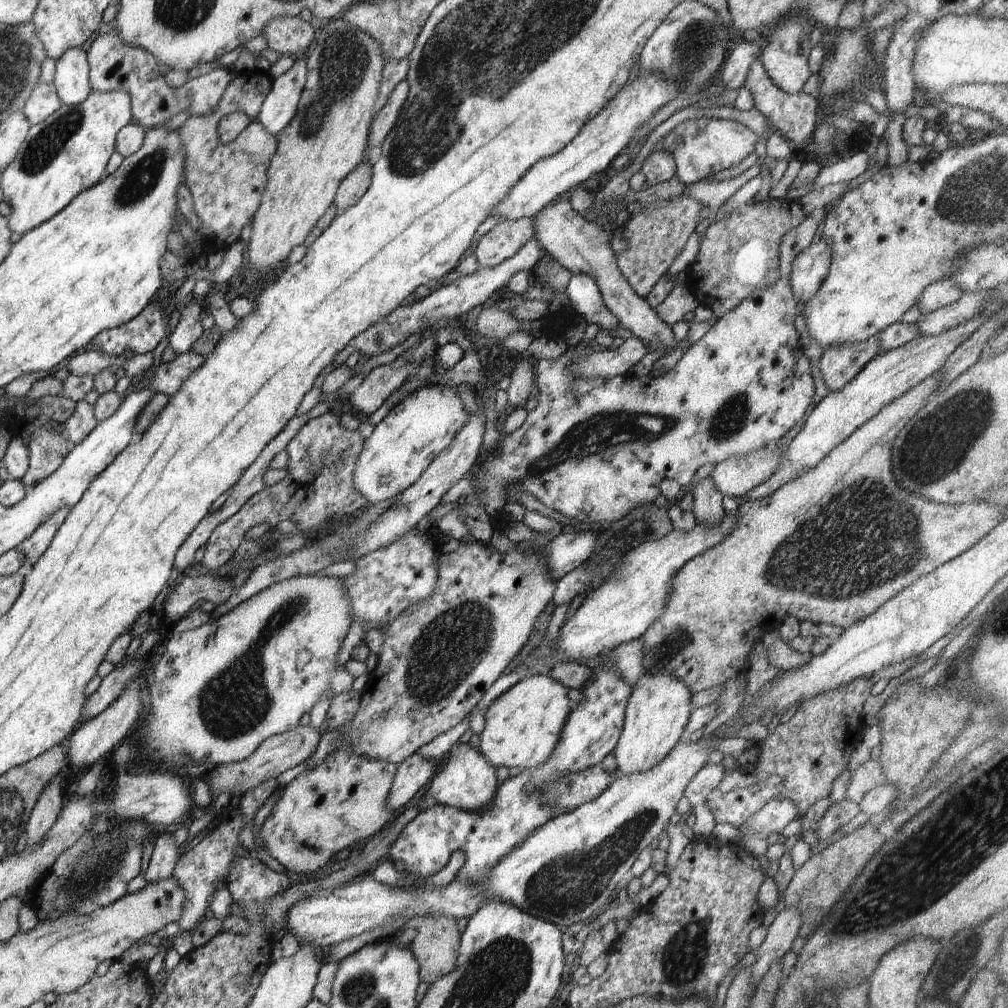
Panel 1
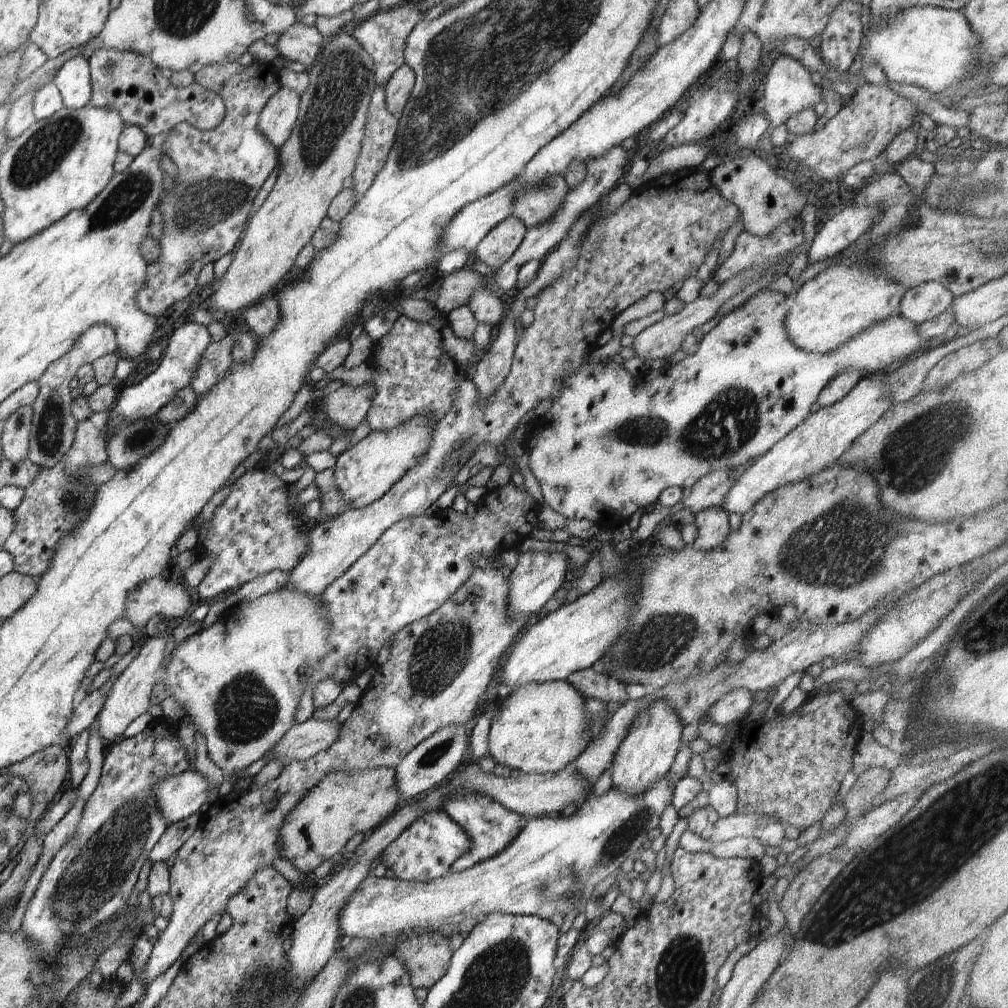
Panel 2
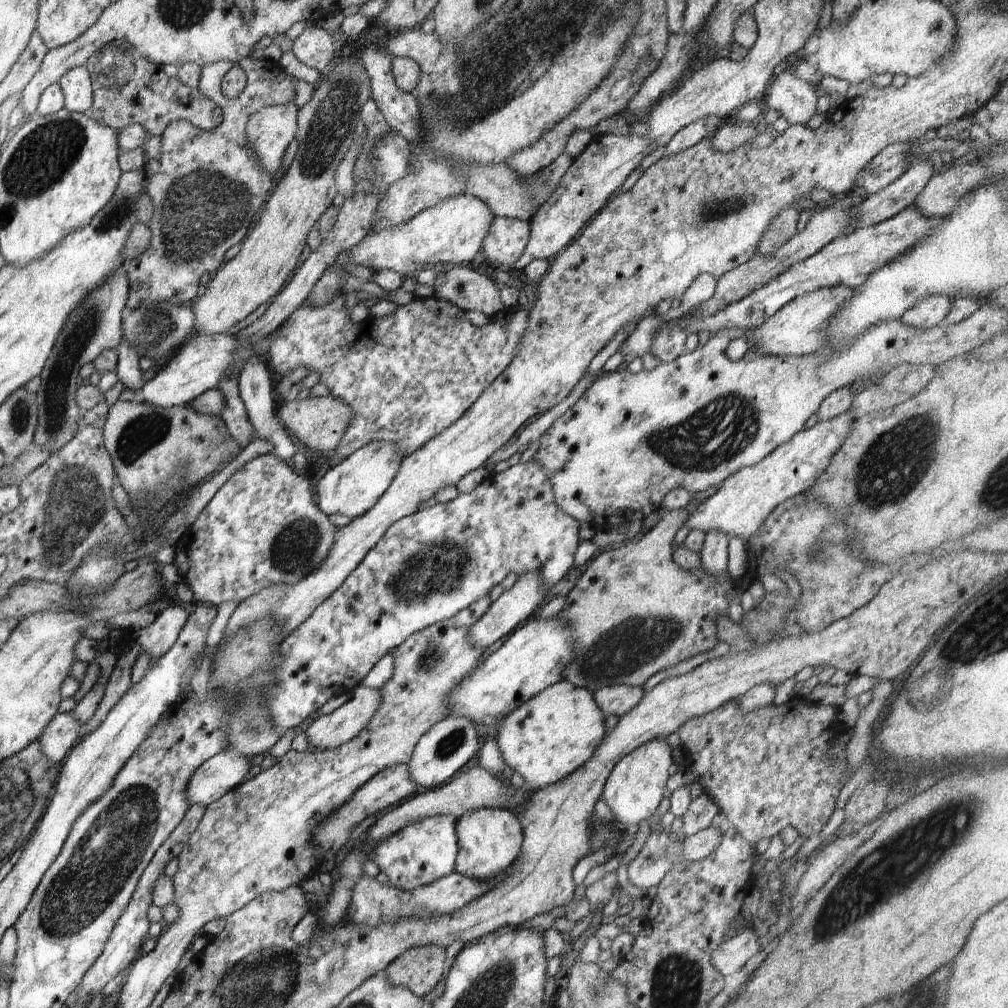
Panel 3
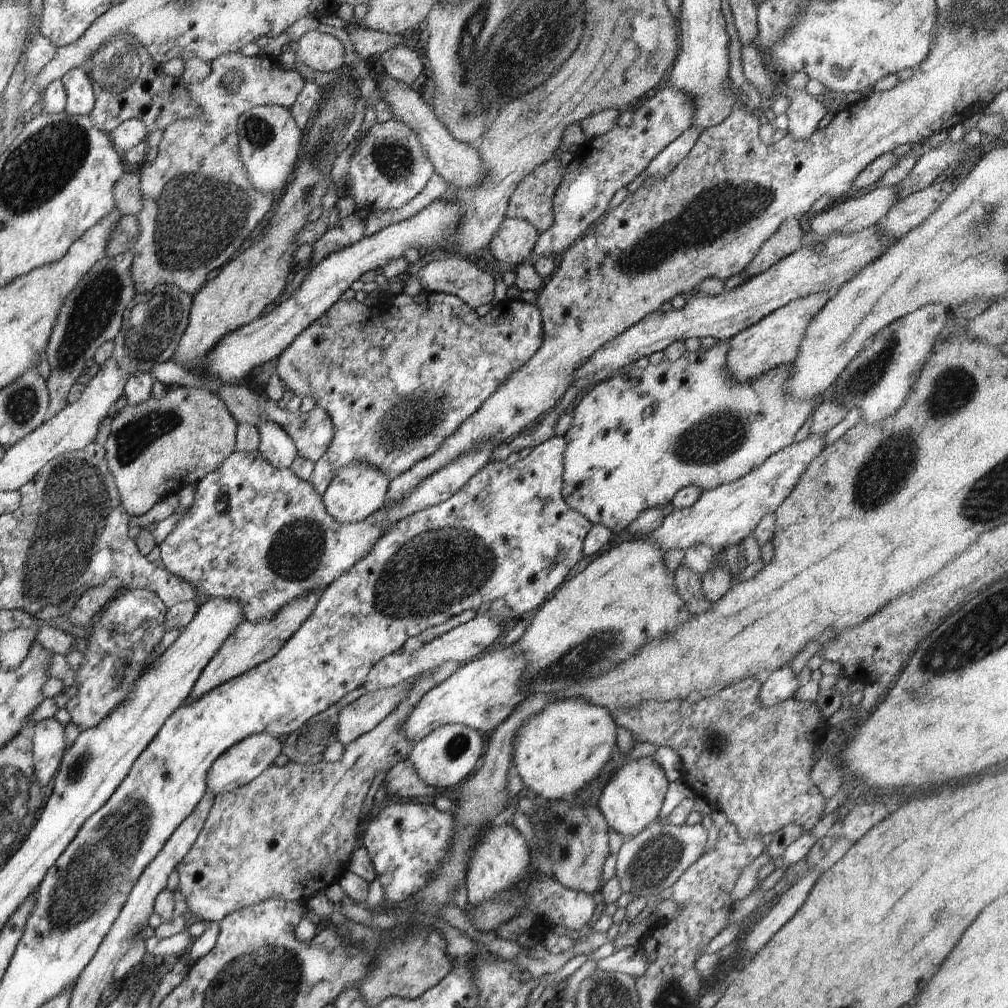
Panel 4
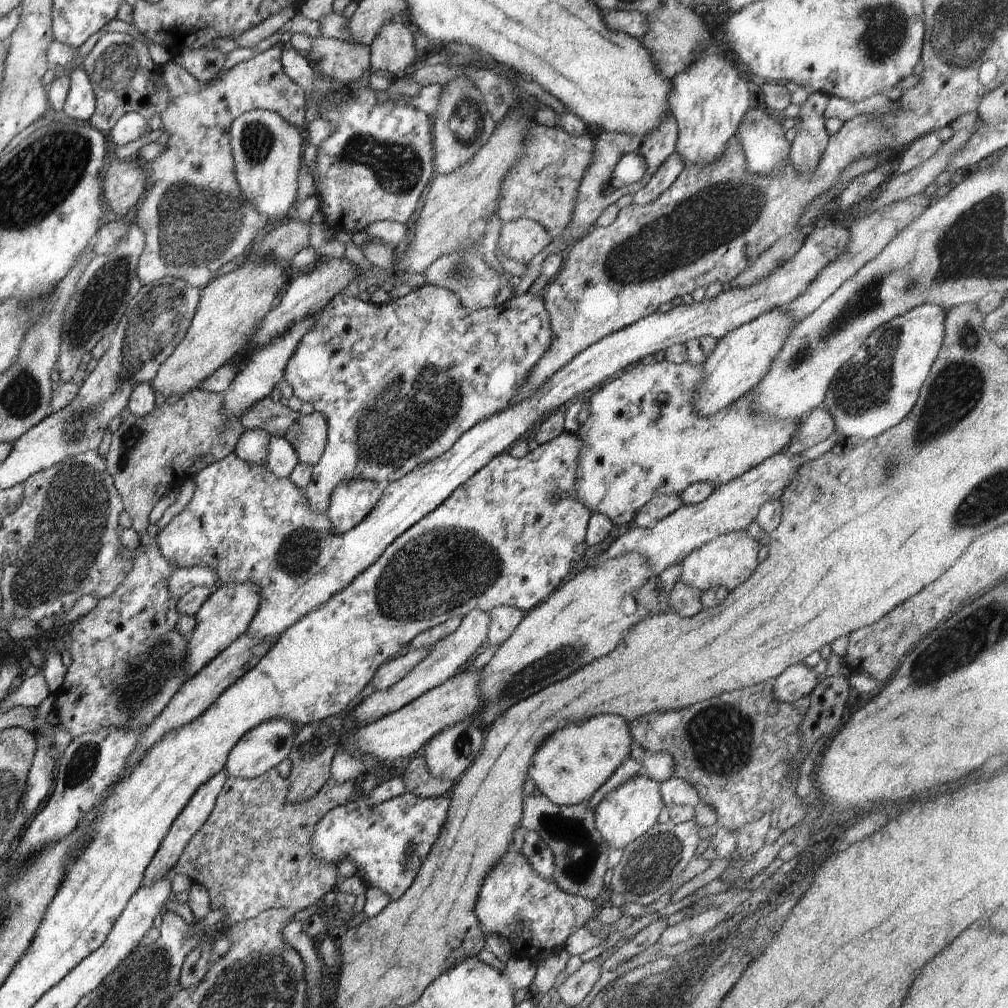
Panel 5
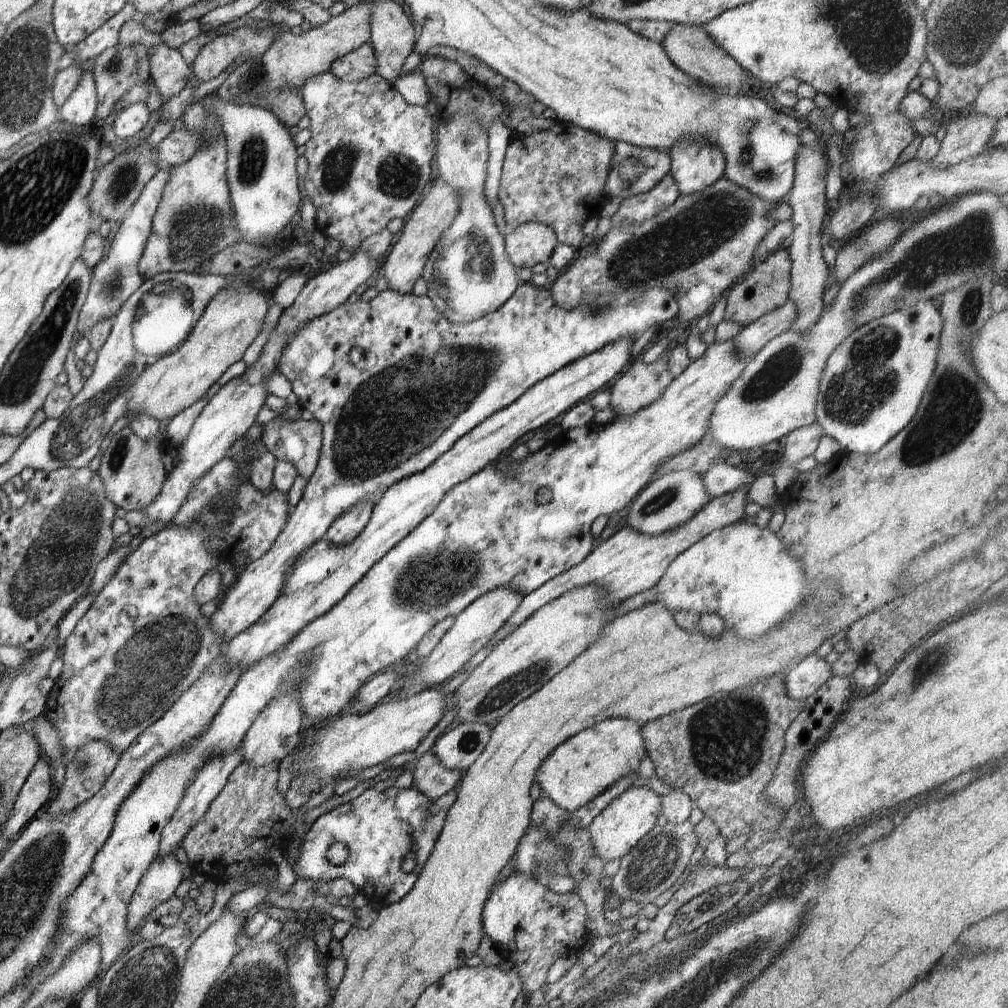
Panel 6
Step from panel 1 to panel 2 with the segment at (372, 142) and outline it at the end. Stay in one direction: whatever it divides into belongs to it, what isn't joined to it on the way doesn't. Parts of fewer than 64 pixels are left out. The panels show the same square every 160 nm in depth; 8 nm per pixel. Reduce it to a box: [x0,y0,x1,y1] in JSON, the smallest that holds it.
[385,63,415,118]

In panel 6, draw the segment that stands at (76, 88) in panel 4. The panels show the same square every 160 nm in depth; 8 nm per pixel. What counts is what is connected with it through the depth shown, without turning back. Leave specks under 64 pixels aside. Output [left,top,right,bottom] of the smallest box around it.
[58,71,97,126]

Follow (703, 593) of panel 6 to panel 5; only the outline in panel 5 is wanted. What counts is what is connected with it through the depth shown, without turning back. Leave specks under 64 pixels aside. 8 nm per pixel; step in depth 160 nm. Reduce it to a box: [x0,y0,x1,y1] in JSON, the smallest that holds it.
[680,531,760,592]

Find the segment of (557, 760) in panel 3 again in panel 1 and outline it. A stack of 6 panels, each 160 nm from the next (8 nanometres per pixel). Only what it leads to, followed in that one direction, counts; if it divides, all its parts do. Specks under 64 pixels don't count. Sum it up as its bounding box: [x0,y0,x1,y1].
[475,676,572,767]

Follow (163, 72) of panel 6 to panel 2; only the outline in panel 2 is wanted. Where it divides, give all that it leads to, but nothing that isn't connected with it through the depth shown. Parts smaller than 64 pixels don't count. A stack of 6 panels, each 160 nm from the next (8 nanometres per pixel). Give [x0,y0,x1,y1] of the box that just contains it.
[136,60,281,317]

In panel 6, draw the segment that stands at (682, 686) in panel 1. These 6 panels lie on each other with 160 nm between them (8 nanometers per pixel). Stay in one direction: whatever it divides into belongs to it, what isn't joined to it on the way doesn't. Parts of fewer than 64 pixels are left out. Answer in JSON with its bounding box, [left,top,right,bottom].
[588,783,661,862]

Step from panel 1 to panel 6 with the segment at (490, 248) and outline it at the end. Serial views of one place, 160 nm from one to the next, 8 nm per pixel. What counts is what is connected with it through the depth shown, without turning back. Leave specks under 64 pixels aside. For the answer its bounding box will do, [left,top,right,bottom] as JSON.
[505,221,558,270]

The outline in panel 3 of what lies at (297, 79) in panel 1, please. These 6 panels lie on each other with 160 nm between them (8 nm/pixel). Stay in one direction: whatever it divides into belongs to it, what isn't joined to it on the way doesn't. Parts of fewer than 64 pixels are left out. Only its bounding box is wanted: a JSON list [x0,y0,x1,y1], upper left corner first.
[245,100,299,179]

